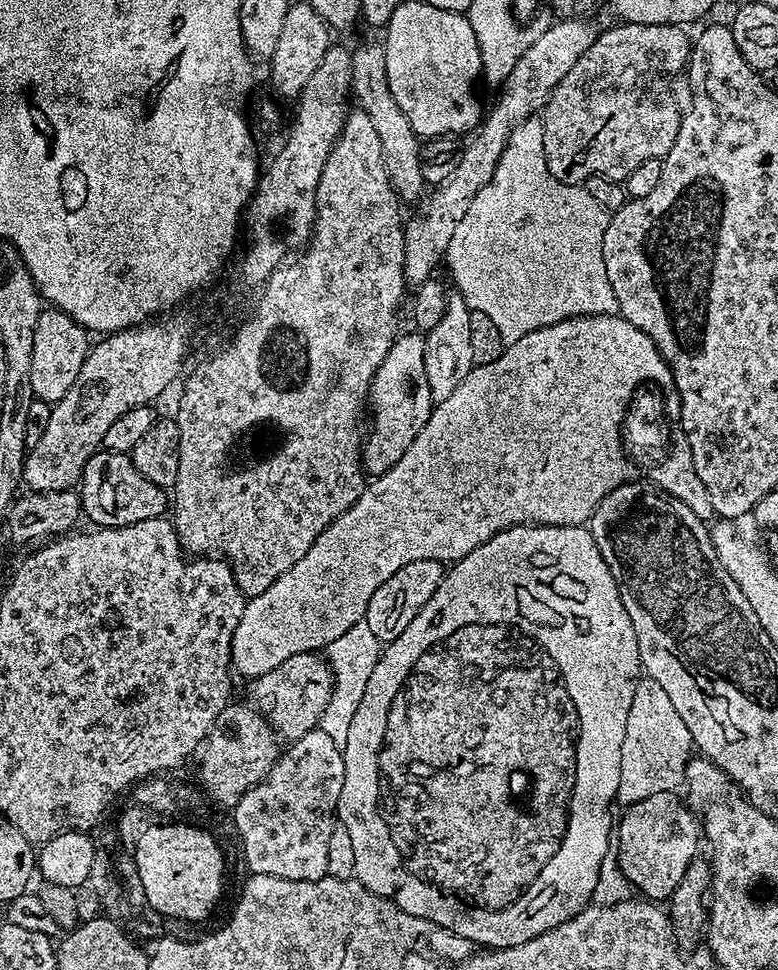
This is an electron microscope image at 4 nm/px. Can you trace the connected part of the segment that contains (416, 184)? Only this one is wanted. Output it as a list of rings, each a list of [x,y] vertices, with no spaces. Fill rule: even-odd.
[[[379,39],[368,40],[357,48],[351,49],[352,53],[352,91],[351,95],[358,103],[359,111],[370,114],[370,122],[374,131],[382,142],[382,158],[386,162],[386,174],[390,178],[392,188],[405,205],[415,205],[425,195],[426,185],[422,178],[420,165],[421,141],[416,131],[410,126],[406,114],[394,102],[394,94],[390,94],[390,82],[386,78],[386,54],[384,45]]]

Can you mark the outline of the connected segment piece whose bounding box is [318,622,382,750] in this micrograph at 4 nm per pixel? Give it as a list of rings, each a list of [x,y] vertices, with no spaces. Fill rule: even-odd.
[[[364,622],[350,626],[350,630],[342,634],[342,638],[334,638],[334,642],[328,644],[326,659],[328,669],[332,672],[332,693],[330,702],[326,702],[326,710],[322,710],[318,726],[333,740],[334,746],[341,750],[346,746],[350,722],[354,722],[358,702],[362,702],[362,694],[366,694],[366,682],[370,682],[370,674],[374,674],[374,666],[381,651],[382,643]]]

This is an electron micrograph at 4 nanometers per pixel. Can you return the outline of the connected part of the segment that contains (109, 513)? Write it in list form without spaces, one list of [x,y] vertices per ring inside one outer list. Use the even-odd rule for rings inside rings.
[[[95,452],[86,462],[78,491],[83,515],[89,516],[96,528],[121,528],[134,522],[159,520],[170,508],[169,493],[138,474],[131,455],[123,452]]]

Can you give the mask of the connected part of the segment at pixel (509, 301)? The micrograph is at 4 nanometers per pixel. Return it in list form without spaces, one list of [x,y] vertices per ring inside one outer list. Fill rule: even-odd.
[[[539,115],[530,116],[527,120],[517,124],[516,129],[510,134],[506,150],[502,150],[502,158],[498,158],[498,166],[494,170],[492,180],[474,194],[474,202],[470,202],[470,210],[466,210],[466,218],[454,226],[454,238],[450,238],[446,268],[452,275],[455,291],[462,294],[469,308],[473,312],[486,314],[498,334],[502,334],[502,342],[505,346],[518,342],[518,338],[526,338],[534,330],[542,326],[554,326],[558,322],[568,320],[572,316],[610,316],[619,313],[618,298],[614,298],[614,289],[610,286],[610,278],[606,278],[606,262],[602,262],[602,238],[606,234],[608,225],[608,211],[579,184],[563,184],[546,166],[546,146],[544,145],[544,121]]]

